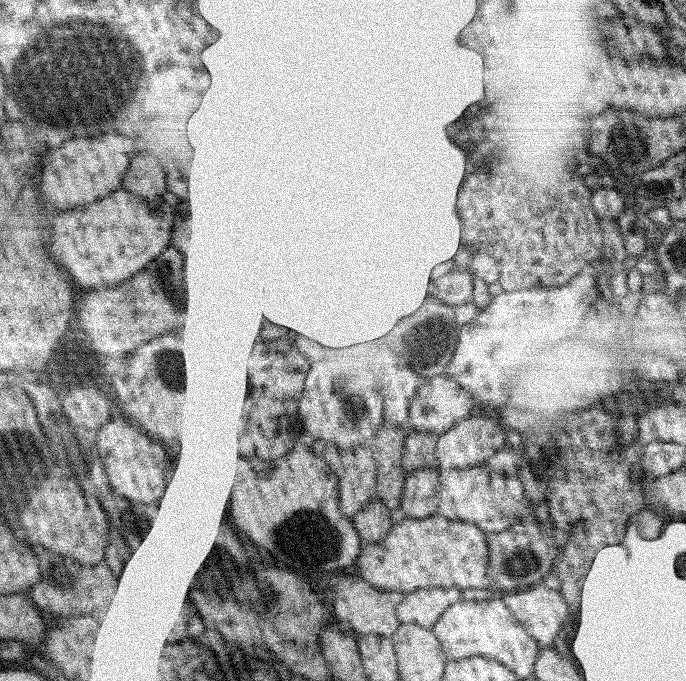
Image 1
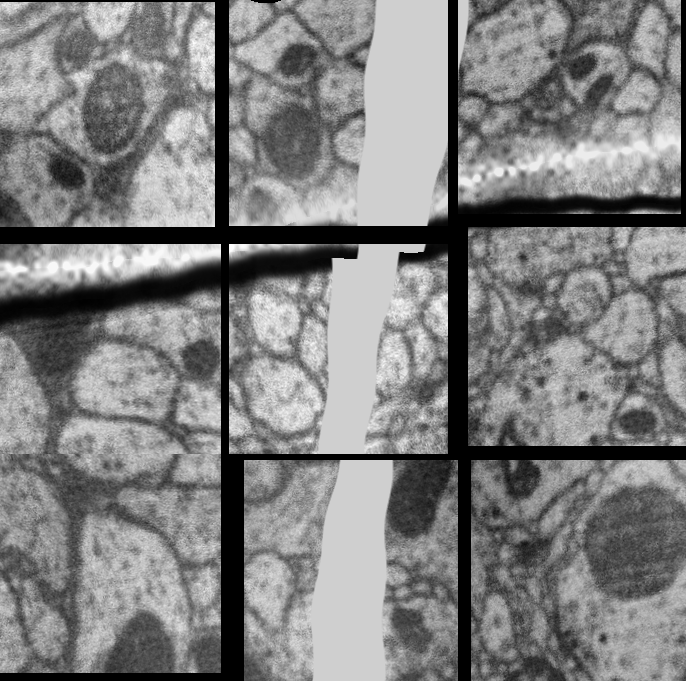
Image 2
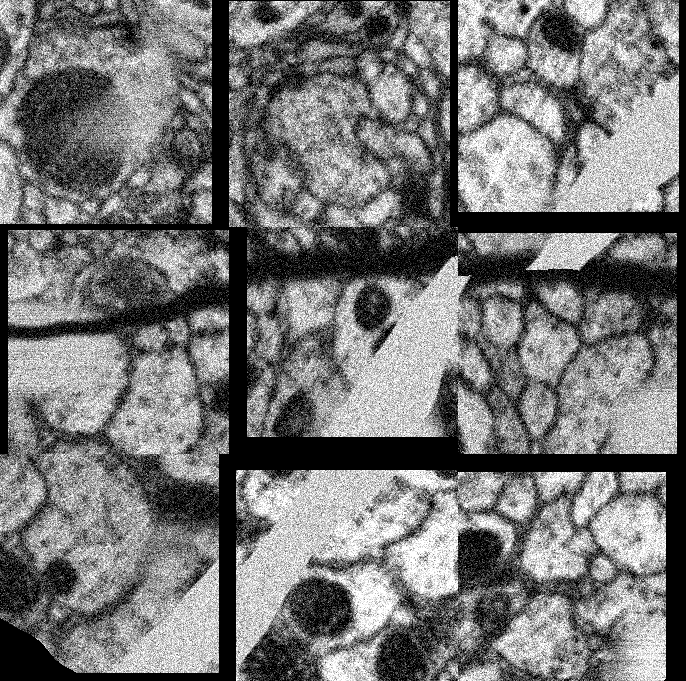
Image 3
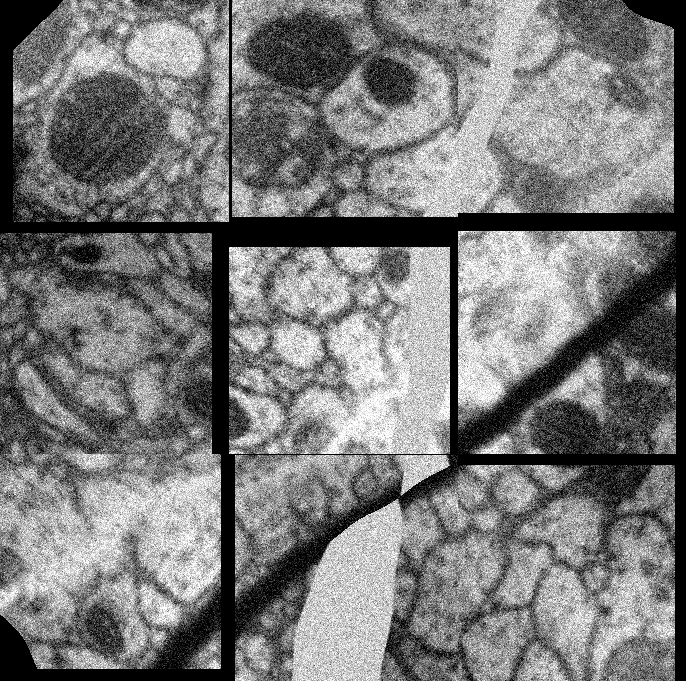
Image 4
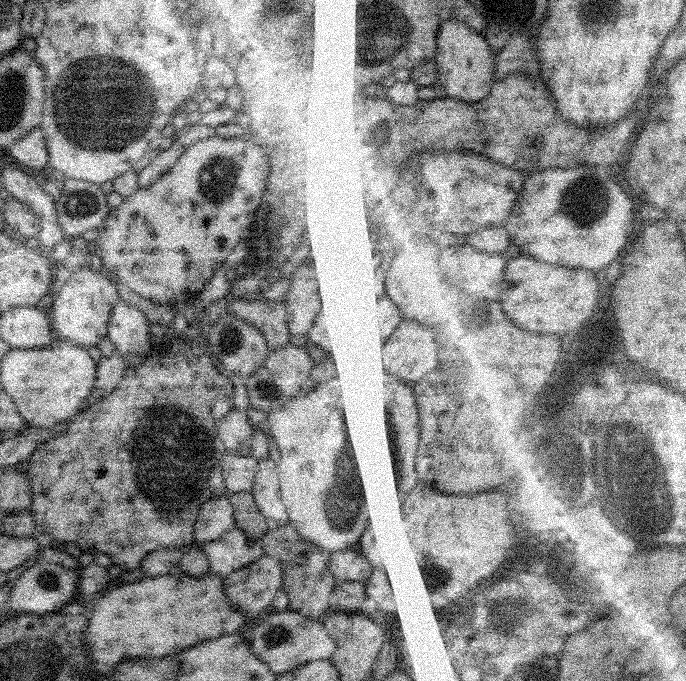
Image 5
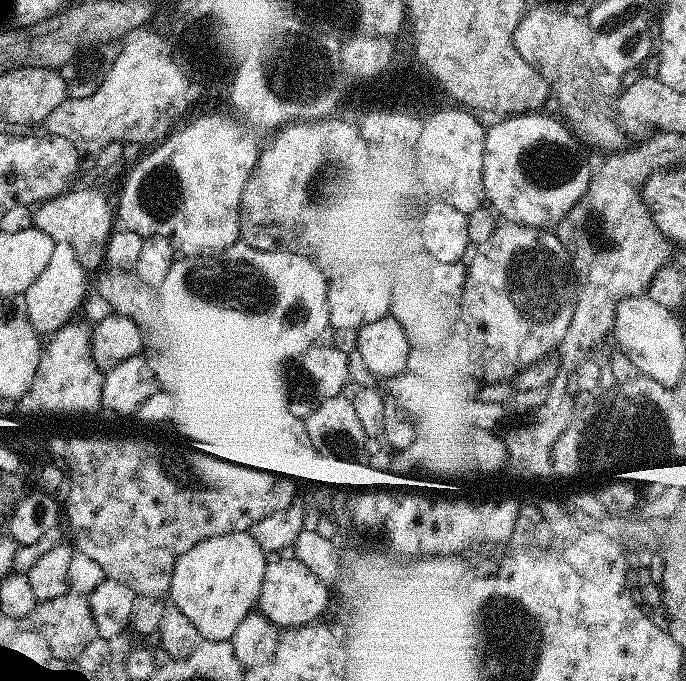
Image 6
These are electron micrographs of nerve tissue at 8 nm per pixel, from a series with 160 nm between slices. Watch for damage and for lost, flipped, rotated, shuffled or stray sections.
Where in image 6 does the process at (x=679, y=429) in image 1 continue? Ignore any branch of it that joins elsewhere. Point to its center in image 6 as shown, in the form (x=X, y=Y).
(x=112, y=602)

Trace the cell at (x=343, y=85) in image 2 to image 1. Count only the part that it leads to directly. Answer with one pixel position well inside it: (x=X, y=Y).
(x=420, y=497)

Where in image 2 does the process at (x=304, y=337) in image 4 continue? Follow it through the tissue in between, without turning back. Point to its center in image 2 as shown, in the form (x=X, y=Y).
(x=311, y=352)

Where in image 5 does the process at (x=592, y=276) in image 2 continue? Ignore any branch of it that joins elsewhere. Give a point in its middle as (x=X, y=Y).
(x=129, y=330)

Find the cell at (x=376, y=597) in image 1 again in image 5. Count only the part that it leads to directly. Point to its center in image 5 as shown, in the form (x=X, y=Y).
(x=359, y=641)

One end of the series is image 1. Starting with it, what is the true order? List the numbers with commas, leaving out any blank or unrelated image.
1, 3, 4, 6, 5, 2

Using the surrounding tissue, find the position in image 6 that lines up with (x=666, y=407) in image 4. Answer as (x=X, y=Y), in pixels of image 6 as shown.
(x=153, y=91)

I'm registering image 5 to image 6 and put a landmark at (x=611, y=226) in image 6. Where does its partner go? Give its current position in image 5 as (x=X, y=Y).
(x=544, y=113)

